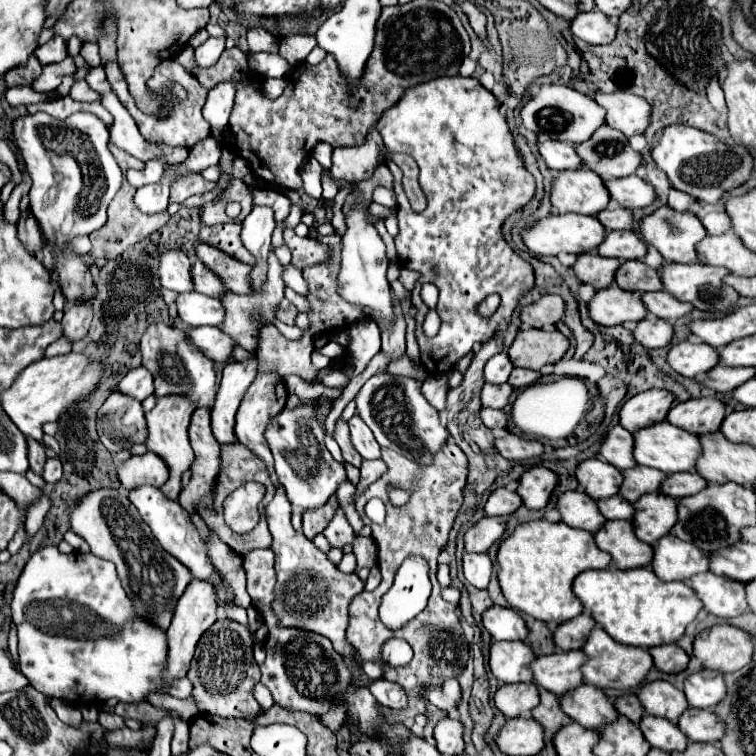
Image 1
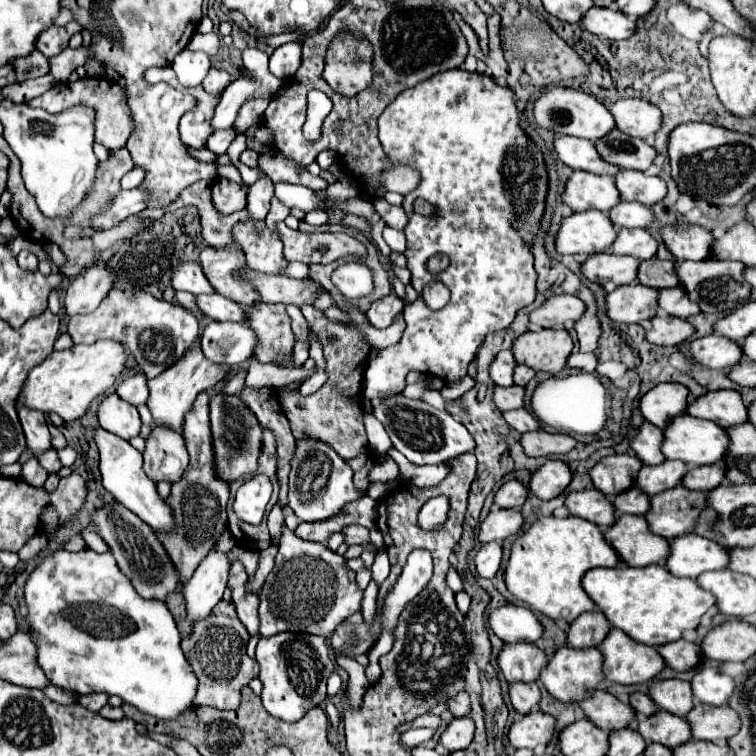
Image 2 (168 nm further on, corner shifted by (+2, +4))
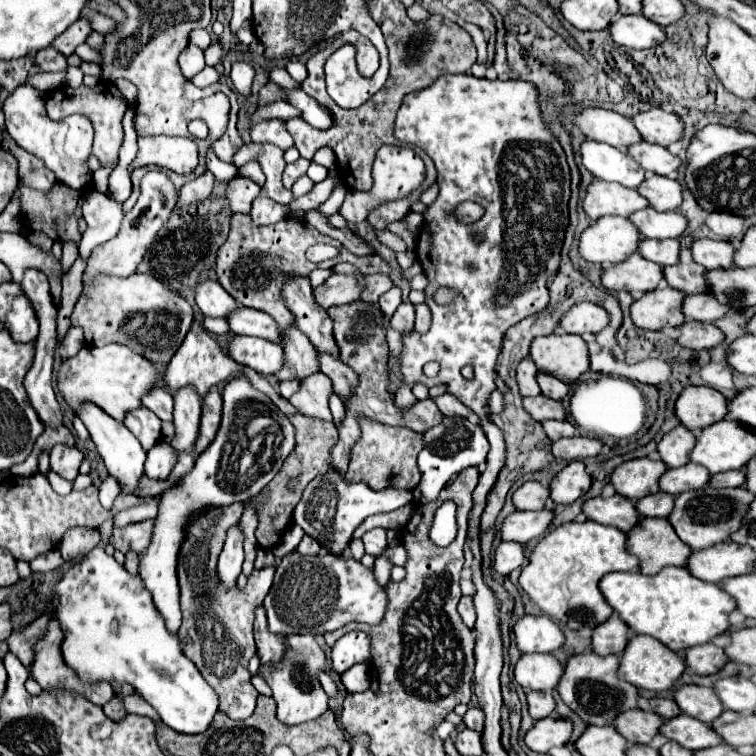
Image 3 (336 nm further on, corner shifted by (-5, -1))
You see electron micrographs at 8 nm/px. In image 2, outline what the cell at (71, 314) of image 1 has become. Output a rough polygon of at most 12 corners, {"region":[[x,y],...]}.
{"region":[[97,263],[65,291],[69,317],[99,307],[113,283],[111,271]]}

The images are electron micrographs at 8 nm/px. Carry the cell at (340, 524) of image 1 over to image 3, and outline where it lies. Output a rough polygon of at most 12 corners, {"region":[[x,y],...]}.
{"region":[[374,528],[362,536],[366,552],[380,556],[386,550],[386,530]]}

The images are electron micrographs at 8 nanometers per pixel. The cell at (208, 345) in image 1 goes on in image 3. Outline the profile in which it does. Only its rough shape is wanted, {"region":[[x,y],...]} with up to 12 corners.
{"region":[[234,336],[228,356],[262,376],[286,362],[280,344]]}

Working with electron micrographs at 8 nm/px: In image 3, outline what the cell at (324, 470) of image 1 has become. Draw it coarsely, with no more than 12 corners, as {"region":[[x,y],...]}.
{"region":[[318,476],[294,524],[340,556],[372,514],[412,502],[410,490]]}

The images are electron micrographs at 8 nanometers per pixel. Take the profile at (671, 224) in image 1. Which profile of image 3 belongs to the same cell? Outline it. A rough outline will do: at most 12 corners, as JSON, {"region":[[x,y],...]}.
{"region":[[702,238],[694,262],[706,270],[734,268],[730,242]]}

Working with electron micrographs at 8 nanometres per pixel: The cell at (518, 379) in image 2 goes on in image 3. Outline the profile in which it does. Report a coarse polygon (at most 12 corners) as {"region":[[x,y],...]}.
{"region":[[538,374],[542,394],[562,400],[570,386],[554,376]]}

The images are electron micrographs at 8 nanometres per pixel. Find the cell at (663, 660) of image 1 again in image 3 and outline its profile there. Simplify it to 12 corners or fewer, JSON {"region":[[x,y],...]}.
{"region":[[700,644],[686,650],[686,662],[700,676],[726,666],[724,650]]}

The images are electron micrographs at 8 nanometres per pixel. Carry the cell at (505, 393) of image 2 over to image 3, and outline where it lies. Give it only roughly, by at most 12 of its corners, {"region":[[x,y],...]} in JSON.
{"region":[[546,396],[524,398],[524,408],[538,422],[566,420],[560,402]]}

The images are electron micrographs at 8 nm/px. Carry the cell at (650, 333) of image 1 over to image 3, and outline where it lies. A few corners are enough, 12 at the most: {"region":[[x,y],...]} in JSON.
{"region":[[684,322],[678,342],[710,350],[726,340],[718,326]]}

